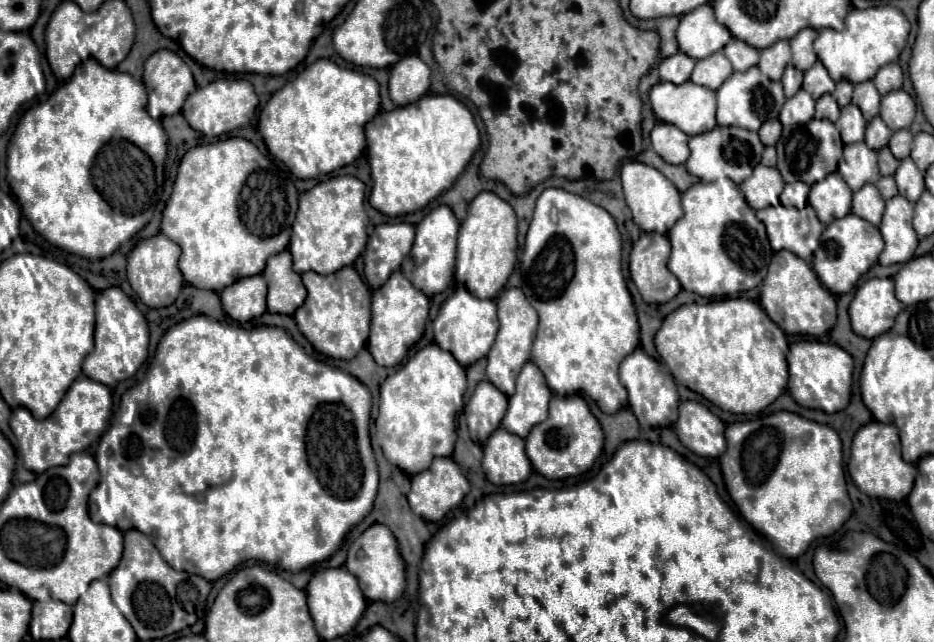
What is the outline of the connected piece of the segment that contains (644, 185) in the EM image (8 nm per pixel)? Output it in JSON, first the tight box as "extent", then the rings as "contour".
{"extent":[621,162,683,234],"contour":[[[627,162],[621,168],[621,182],[623,182],[625,202],[633,212],[633,222],[643,232],[667,234],[673,228],[673,224],[683,216],[679,190],[659,170],[647,166],[647,164],[641,164],[641,162]]]}

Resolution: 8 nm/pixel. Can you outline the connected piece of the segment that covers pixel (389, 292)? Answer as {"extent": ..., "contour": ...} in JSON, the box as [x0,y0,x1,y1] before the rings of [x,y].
{"extent":[367,270,429,366],"contour":[[[395,270],[389,276],[387,284],[373,292],[371,312],[373,320],[367,348],[379,366],[397,366],[425,330],[425,322],[429,318],[429,298],[413,288],[413,284],[401,274],[401,270]]]}

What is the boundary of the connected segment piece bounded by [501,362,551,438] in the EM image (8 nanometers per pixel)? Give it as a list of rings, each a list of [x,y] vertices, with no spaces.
[[[527,362],[517,378],[517,392],[509,398],[509,408],[501,426],[527,438],[529,430],[547,418],[549,398],[551,390],[545,376],[539,372],[539,368],[535,368],[533,362]]]

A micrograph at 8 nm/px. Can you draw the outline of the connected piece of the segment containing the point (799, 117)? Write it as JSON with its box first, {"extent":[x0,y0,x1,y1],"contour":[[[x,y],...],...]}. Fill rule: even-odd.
{"extent":[779,90,815,124],"contour":[[[799,90],[793,98],[789,98],[779,114],[781,124],[807,124],[807,120],[811,120],[815,114],[815,100]]]}

